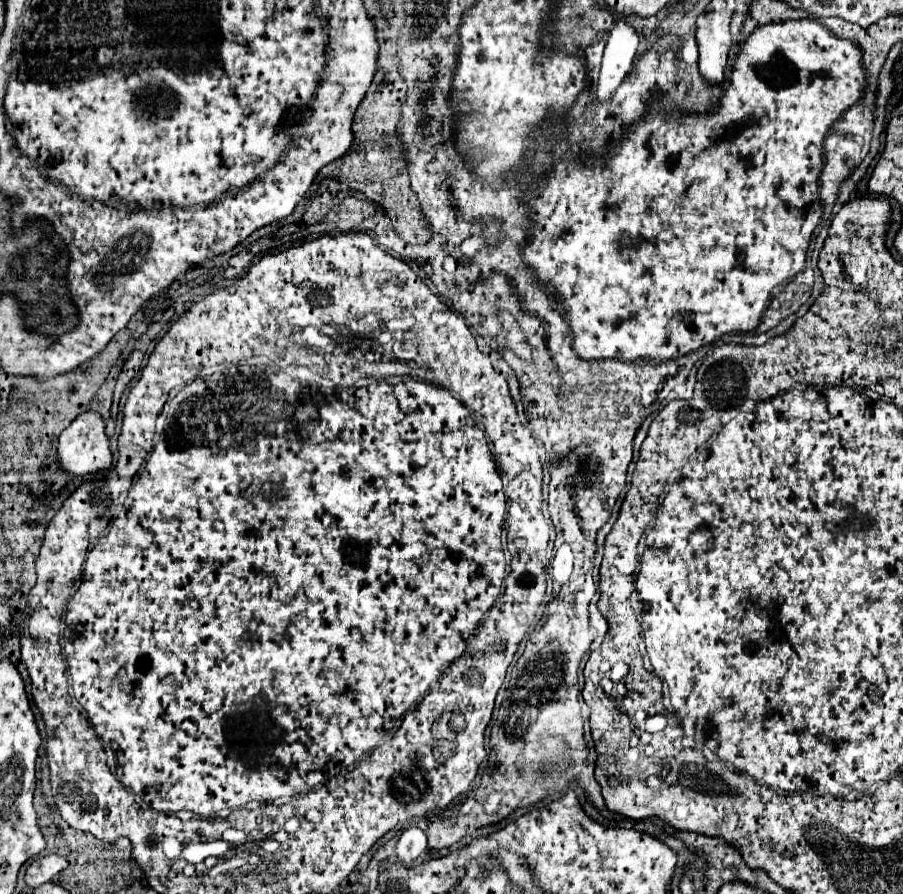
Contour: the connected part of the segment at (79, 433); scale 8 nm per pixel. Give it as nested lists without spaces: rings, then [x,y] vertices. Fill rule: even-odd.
[[[87,411],[71,421],[71,425],[59,437],[59,461],[67,473],[83,479],[111,467],[113,453],[111,453],[109,435],[105,431],[105,421],[101,415],[95,415],[95,411]]]

